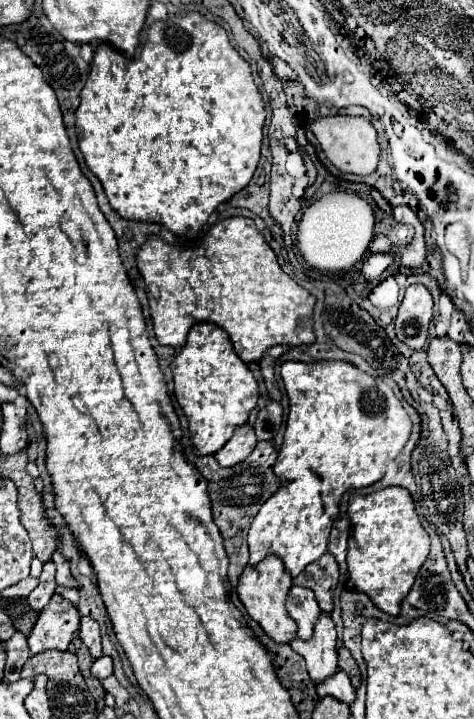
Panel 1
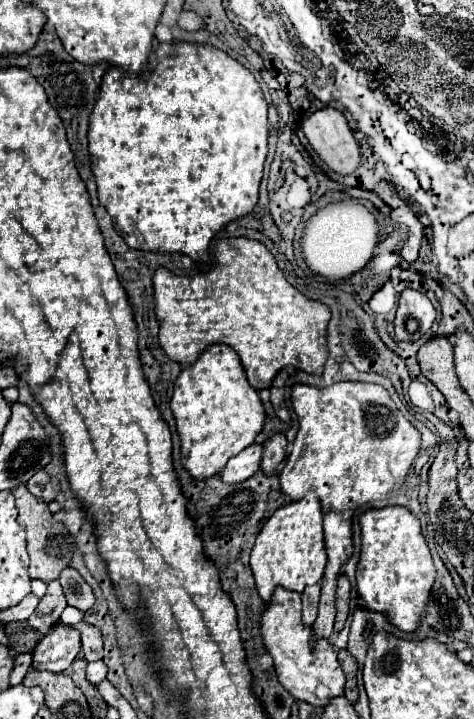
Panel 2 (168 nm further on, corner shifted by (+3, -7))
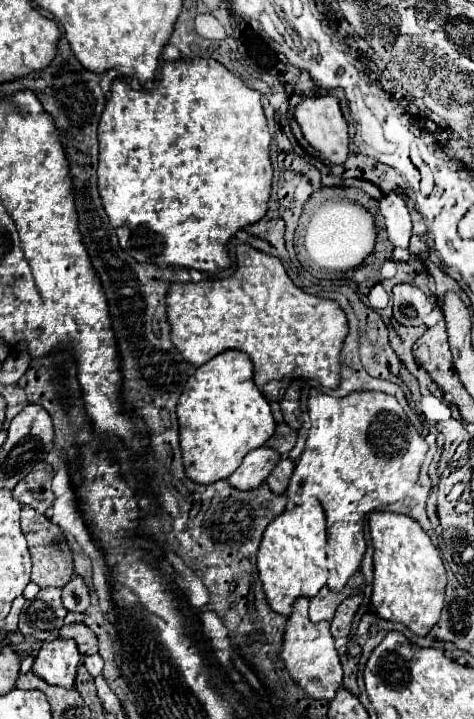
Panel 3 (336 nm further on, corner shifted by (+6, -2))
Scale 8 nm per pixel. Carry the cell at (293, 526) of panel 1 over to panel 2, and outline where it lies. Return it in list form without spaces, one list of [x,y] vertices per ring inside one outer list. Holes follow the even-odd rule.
[[[314,492],[302,500],[280,506],[262,526],[250,552],[250,568],[256,580],[256,590],[262,600],[270,600],[276,586],[302,592],[308,584],[318,584],[326,568],[326,548],[322,538],[322,510]]]

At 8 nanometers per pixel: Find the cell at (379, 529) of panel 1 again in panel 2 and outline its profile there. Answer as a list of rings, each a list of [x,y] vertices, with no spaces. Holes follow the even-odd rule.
[[[404,506],[368,508],[358,518],[362,530],[362,552],[356,566],[356,588],[368,610],[384,614],[402,632],[414,632],[424,604],[428,600],[428,588],[436,576],[430,550],[420,532],[418,518]]]

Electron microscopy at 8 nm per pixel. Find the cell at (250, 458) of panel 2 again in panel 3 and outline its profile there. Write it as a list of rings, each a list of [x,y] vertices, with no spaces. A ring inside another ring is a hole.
[[[259,447],[245,455],[241,467],[229,477],[229,483],[239,491],[257,489],[267,481],[273,467],[281,461],[281,455],[269,447]]]

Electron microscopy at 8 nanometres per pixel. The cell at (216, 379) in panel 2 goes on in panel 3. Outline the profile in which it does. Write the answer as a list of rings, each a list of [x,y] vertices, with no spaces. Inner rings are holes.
[[[223,351],[191,375],[181,393],[177,417],[185,475],[203,485],[231,477],[241,459],[251,449],[263,447],[275,433],[269,403],[253,383],[253,363],[241,351]]]

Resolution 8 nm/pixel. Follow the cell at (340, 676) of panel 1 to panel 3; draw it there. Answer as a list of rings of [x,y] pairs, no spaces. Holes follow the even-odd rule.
[[[297,599],[295,607],[293,607],[293,615],[289,617],[289,623],[285,629],[281,657],[287,665],[289,675],[307,691],[309,697],[333,699],[335,691],[343,683],[343,669],[341,669],[337,649],[335,649],[335,639],[331,637],[327,621],[321,621],[321,623],[309,621],[307,607],[309,607],[307,599]]]

